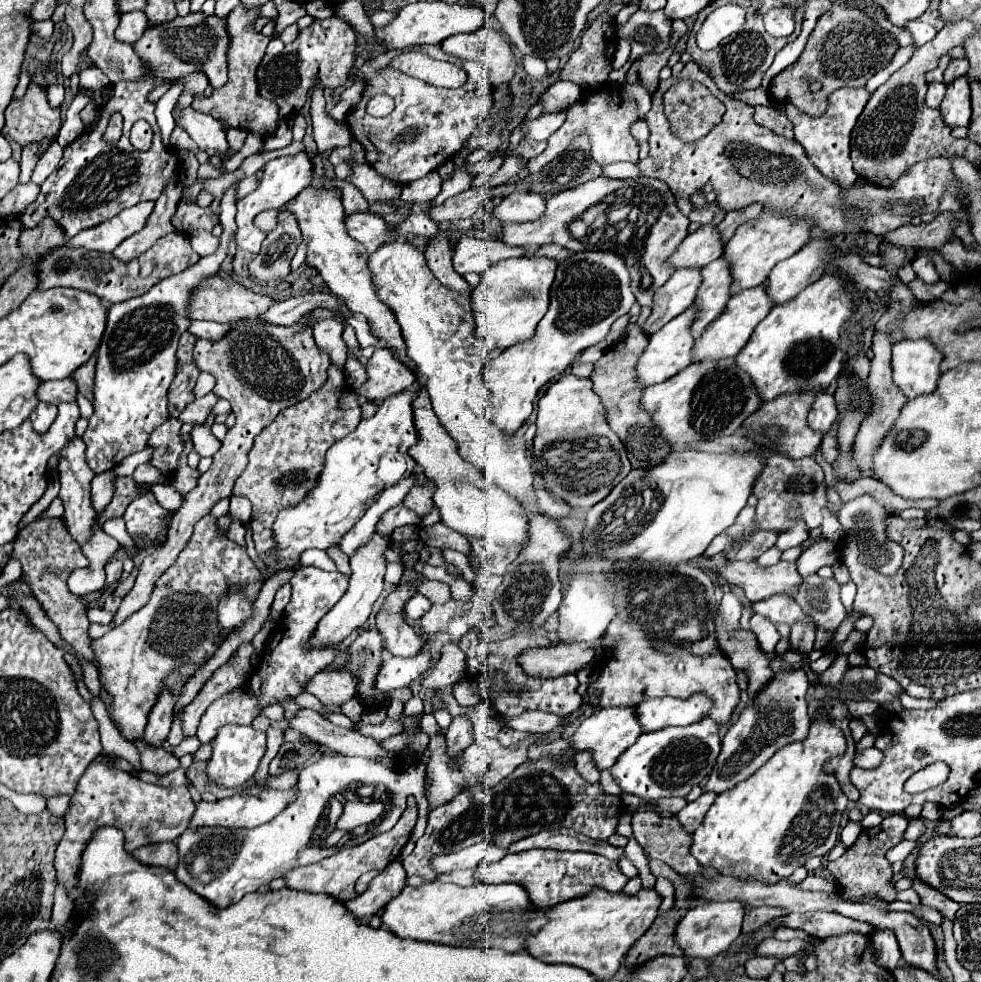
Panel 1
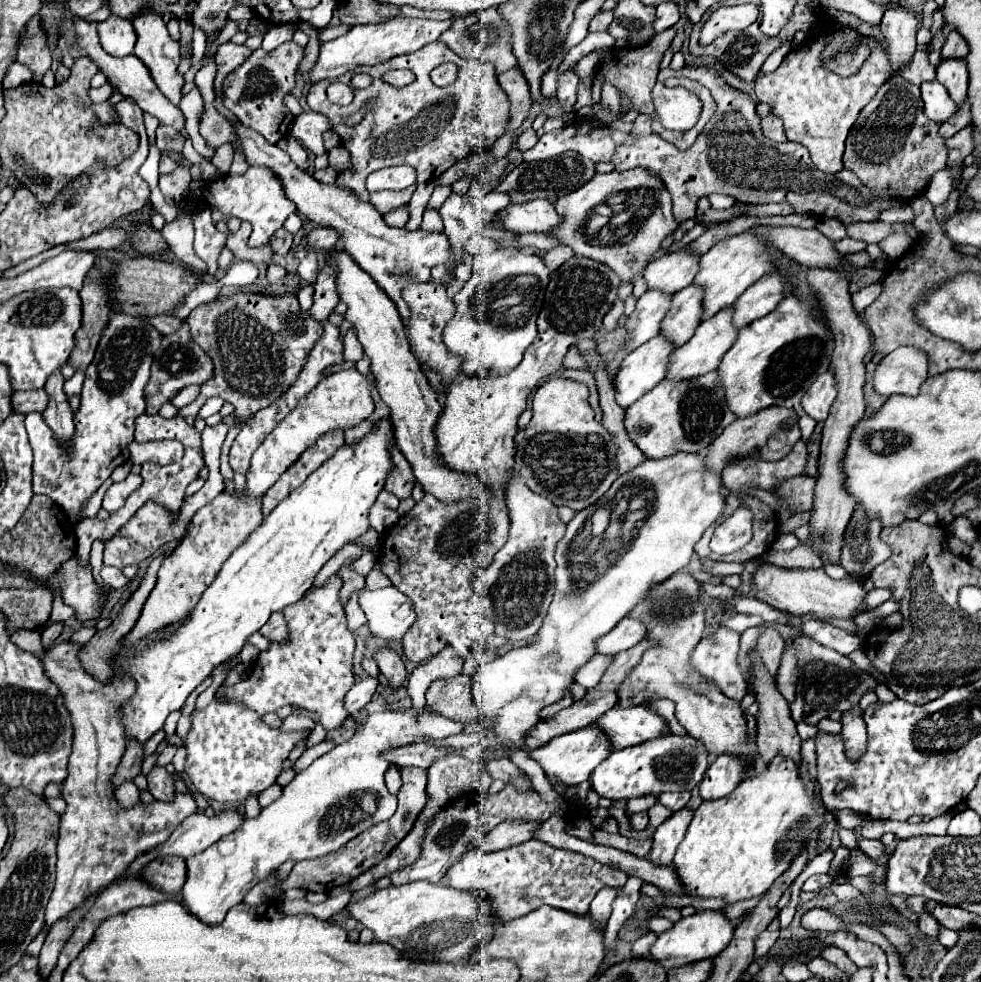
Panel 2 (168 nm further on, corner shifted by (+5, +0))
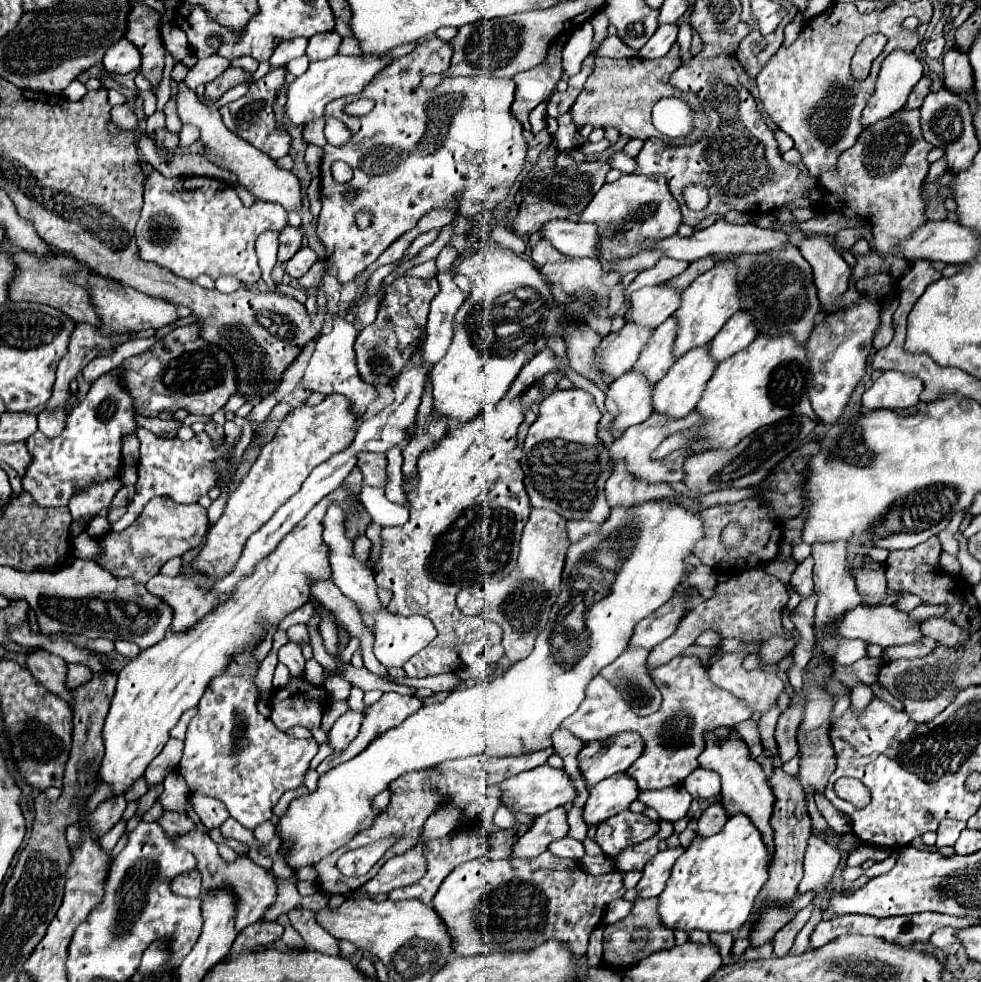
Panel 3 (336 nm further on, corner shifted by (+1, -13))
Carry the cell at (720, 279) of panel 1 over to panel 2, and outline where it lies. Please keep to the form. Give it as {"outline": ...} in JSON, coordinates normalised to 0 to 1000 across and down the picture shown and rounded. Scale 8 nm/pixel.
{"outline":[[[702,290],[686,300],[686,313],[674,329],[674,339],[682,341],[690,353],[700,349],[715,329],[717,292]]]}

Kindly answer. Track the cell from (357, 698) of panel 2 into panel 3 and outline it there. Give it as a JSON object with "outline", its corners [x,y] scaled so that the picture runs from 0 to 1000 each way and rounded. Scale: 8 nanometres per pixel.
{"outline":[[[354,723],[339,737],[339,741],[333,747],[333,758],[339,762],[339,766],[348,766],[358,758],[358,754],[364,749],[364,745],[368,741],[368,733],[370,733],[370,727]]]}

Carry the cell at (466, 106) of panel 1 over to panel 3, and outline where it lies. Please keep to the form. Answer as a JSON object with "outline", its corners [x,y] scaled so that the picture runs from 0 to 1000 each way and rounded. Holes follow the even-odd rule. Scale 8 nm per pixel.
{"outline":[[[439,37],[427,43],[419,55],[411,59],[401,59],[364,98],[354,98],[348,102],[339,102],[331,110],[331,118],[339,118],[348,122],[354,132],[360,136],[352,149],[339,149],[331,143],[329,130],[331,120],[317,122],[309,130],[309,143],[313,147],[329,151],[327,161],[327,220],[323,224],[323,240],[331,251],[333,265],[337,269],[339,279],[348,289],[358,287],[364,279],[368,279],[376,269],[380,269],[390,255],[399,251],[407,240],[425,230],[425,226],[443,212],[464,212],[466,220],[482,222],[492,214],[505,212],[511,204],[517,202],[519,191],[531,177],[537,159],[537,145],[531,136],[529,124],[521,116],[521,100],[525,92],[525,84],[521,79],[501,79],[501,77],[456,77],[452,86],[441,92],[433,92],[429,88],[429,79],[435,75],[454,75],[460,63],[460,47],[458,43]],[[364,100],[380,100],[380,112],[370,120],[358,120],[350,116],[350,108]],[[394,149],[394,151],[382,151]],[[341,163],[354,165],[362,179],[356,187],[344,187],[337,181],[337,167]],[[352,193],[362,193],[362,202],[352,206]],[[470,193],[470,200],[464,204],[464,196]],[[378,214],[382,218],[376,232],[366,234],[362,228],[362,216]],[[388,224],[388,226],[386,226]]]}

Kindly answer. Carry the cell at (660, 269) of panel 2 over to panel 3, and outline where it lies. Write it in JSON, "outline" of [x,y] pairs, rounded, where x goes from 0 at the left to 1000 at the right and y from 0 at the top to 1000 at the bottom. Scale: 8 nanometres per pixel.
{"outline":[[[657,291],[643,299],[641,330],[653,330],[660,334],[670,334],[678,328],[692,312],[694,297],[680,291]]]}

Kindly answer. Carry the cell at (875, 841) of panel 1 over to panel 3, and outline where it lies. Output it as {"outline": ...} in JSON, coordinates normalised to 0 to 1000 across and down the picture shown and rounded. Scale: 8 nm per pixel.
{"outline":[[[959,945],[959,947],[955,947],[955,949],[949,953],[947,959],[949,959],[953,965],[961,967],[963,971],[971,971],[971,969],[976,969],[976,967],[980,965],[980,959],[978,959],[978,955],[976,955],[976,951],[973,951],[973,945]]]}

